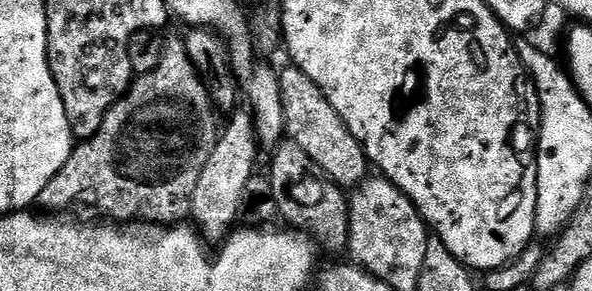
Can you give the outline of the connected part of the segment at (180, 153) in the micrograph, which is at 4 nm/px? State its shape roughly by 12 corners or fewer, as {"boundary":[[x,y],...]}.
{"boundary":[[166,40],[44,200],[172,227],[218,125]]}

